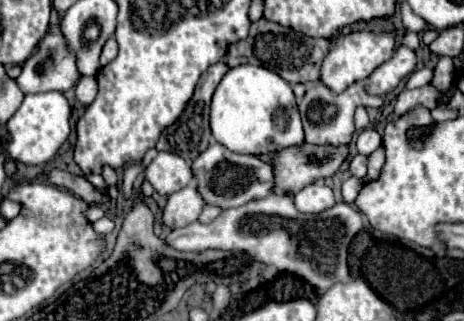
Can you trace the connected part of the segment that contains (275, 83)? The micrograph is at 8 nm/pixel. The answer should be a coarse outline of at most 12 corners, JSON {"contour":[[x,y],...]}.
{"contour":[[230,68],[210,106],[238,154],[304,144],[294,92],[268,68]]}

